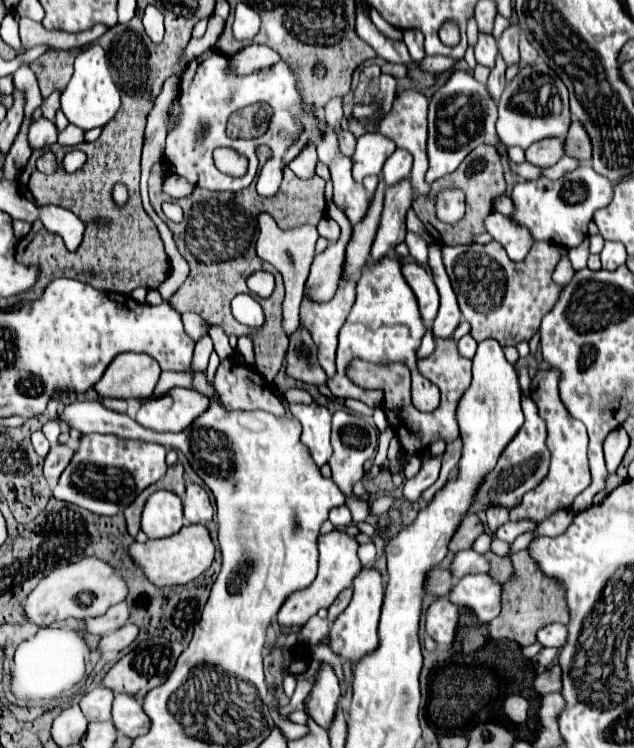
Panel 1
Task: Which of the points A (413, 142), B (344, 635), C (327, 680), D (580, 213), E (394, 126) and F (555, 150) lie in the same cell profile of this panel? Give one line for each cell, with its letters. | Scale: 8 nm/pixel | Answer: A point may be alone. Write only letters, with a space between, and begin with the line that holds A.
A E
B
C
D
F

